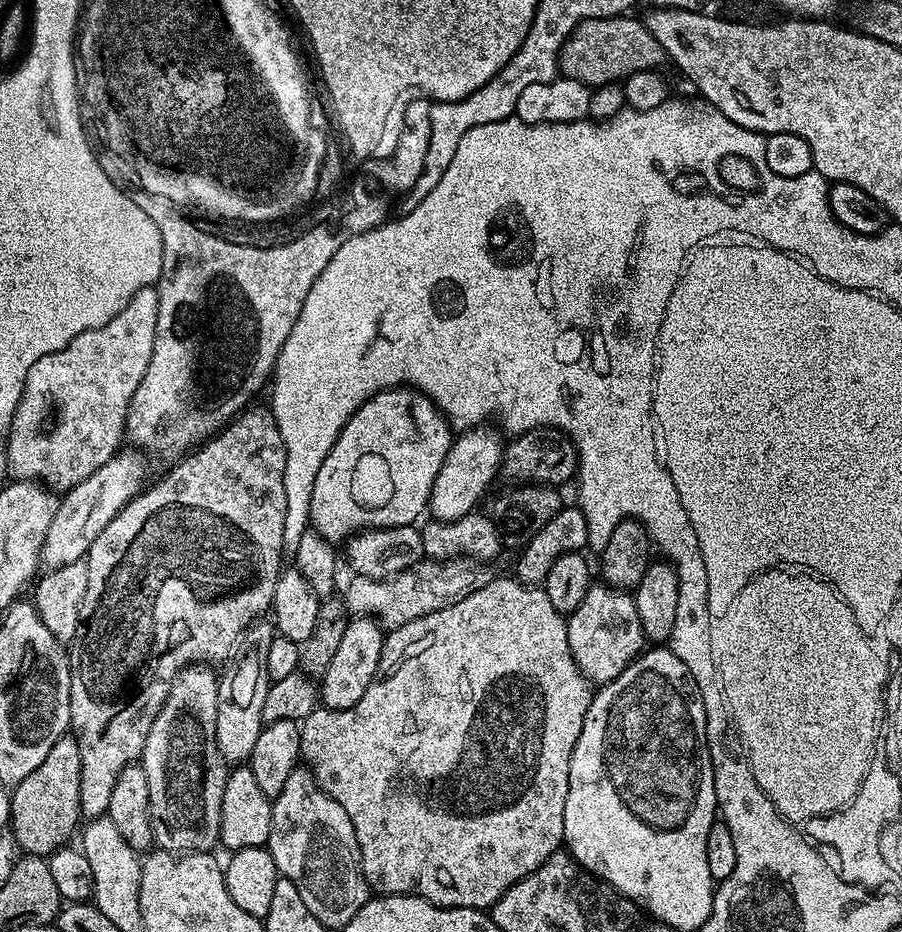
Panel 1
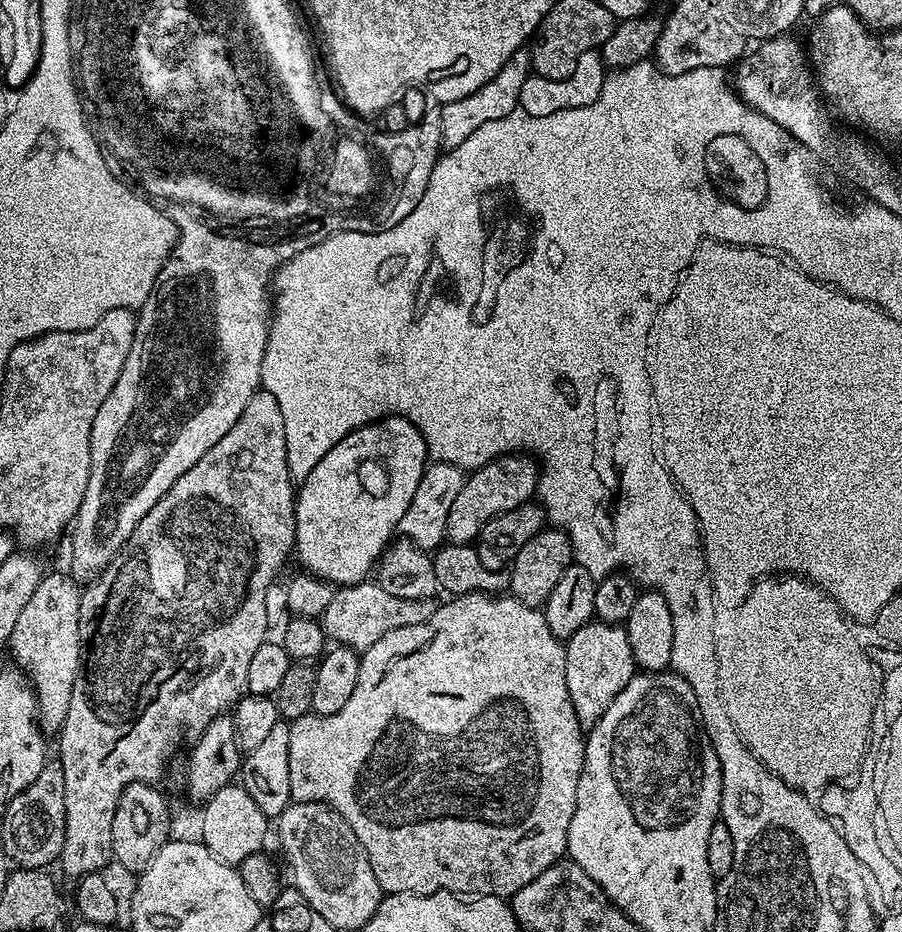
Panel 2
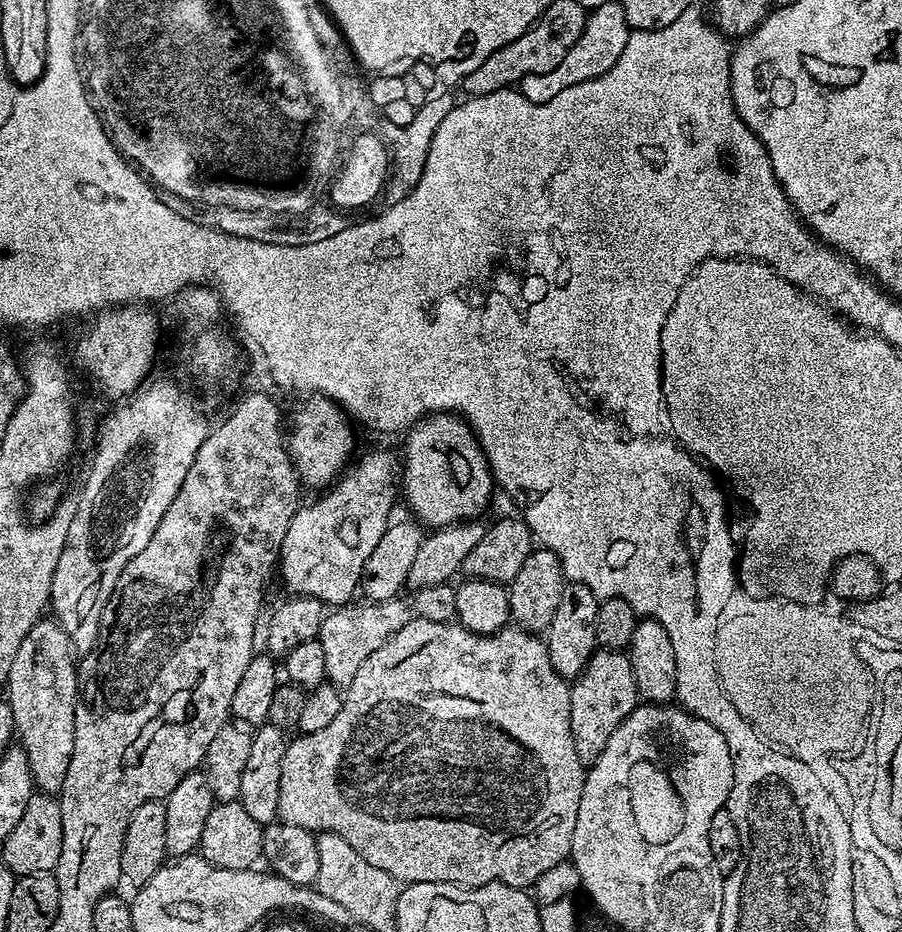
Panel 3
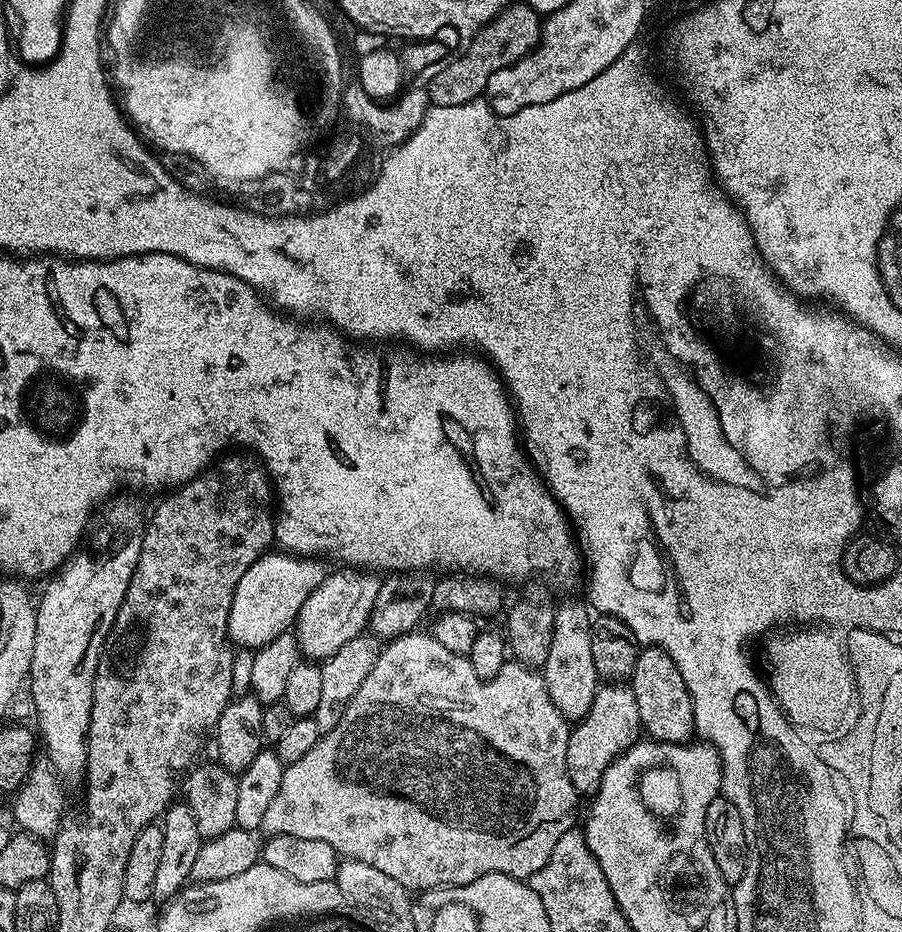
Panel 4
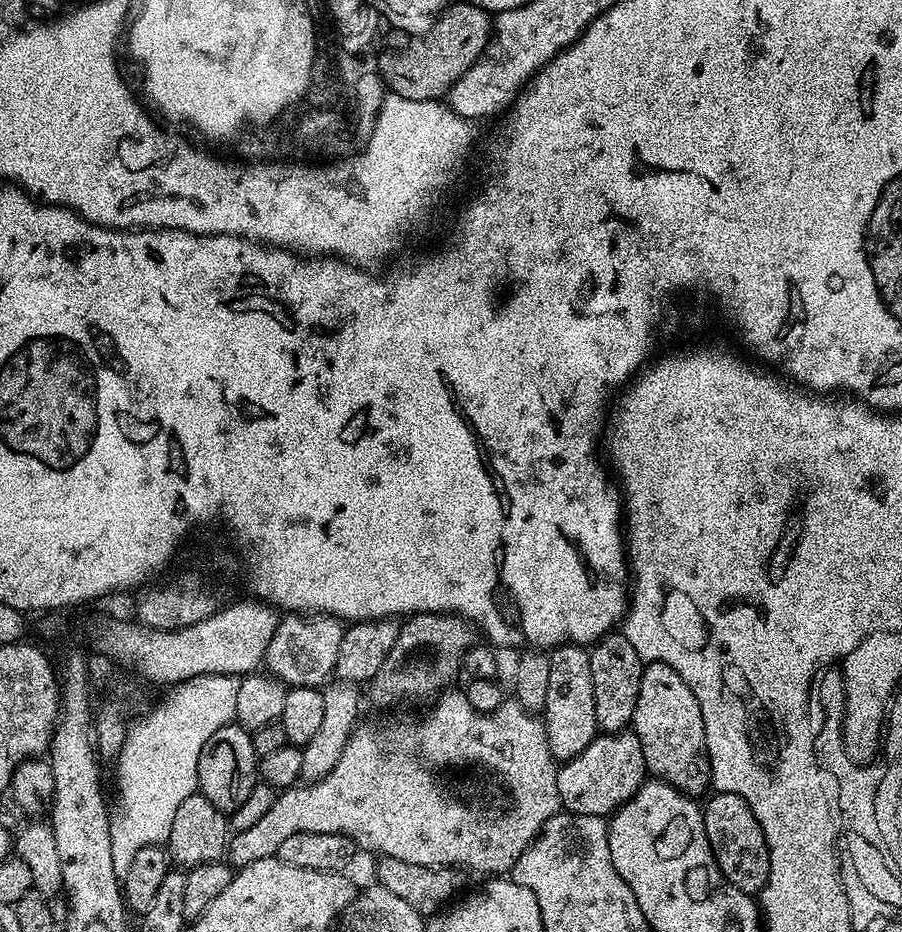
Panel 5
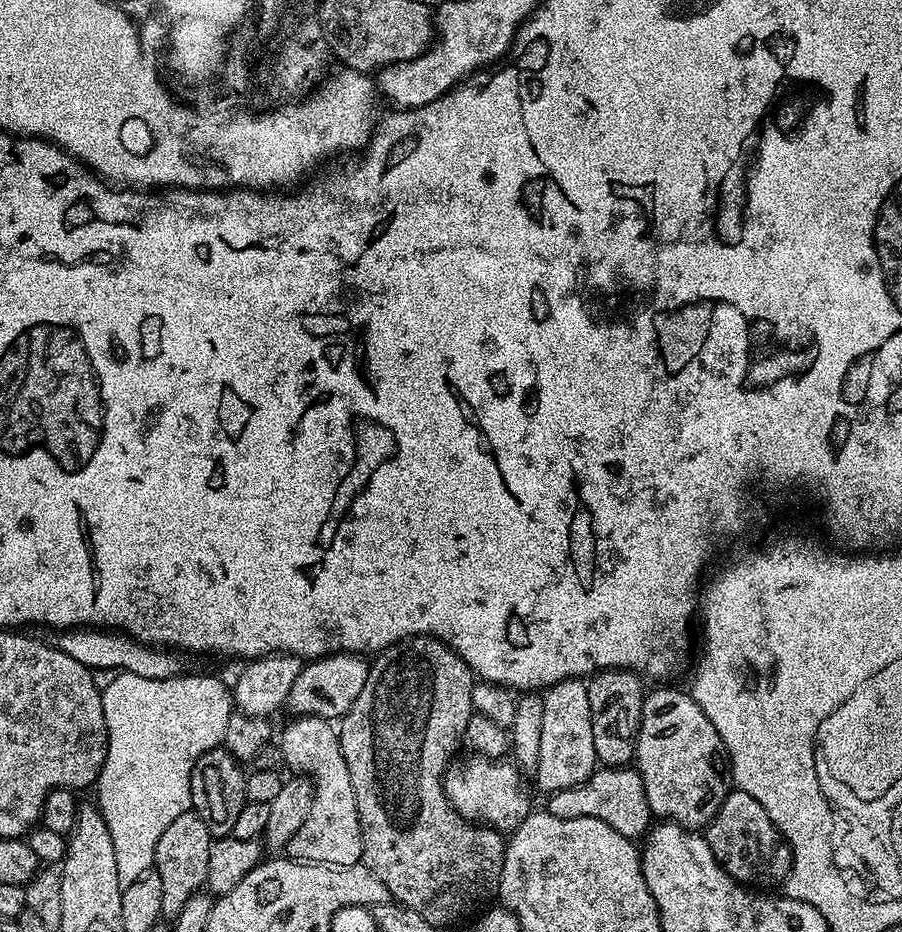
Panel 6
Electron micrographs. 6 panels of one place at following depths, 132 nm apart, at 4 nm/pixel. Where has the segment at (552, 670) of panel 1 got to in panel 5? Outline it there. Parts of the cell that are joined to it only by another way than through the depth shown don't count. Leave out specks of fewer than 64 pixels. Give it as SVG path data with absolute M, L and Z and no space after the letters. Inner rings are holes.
M444 690L436 698L436 705L425 716L411 716L408 712L400 712L397 716L386 717L385 720L361 719L352 729L352 736L346 742L344 752L338 758L332 772L320 777L315 782L304 782L299 786L283 789L277 795L274 806L270 806L268 813L255 826L250 826L250 830L235 833L229 839L226 853L227 863L231 864L233 869L239 870L250 866L250 862L262 862L262 858L275 856L278 846L282 846L282 842L286 842L286 838L290 838L290 834L309 832L310 834L347 836L357 849L365 848L368 852L377 852L375 854L377 857L398 858L402 862L410 862L414 866L455 868L457 870L469 868L472 872L492 872L488 874L511 873L518 858L522 858L528 845L544 829L544 823L561 811L558 798L558 778L556 777L558 761L553 758L548 745L543 719L539 715L526 711L512 698L505 699L504 703L497 706L493 712L477 712L474 706L470 706L470 702L460 690Z

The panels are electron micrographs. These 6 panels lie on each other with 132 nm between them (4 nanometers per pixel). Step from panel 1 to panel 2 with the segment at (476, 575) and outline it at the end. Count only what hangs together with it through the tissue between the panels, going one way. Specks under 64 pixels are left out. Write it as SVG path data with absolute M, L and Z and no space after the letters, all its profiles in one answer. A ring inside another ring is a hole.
M375 582L340 586L333 591L330 606L326 606L322 617L324 635L339 647L353 648L362 654L367 648L374 646L374 642L382 638L382 634L398 630L402 626L418 626L418 622L426 622L426 618L430 618L437 607L435 599L407 600L386 594L386 590L382 590L382 586Z

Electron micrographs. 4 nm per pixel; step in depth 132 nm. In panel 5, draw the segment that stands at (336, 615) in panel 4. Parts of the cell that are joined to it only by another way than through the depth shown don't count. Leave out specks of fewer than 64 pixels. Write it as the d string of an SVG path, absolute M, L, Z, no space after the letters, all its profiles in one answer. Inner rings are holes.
M285 615L277 623L274 638L270 638L270 646L266 646L263 667L288 688L320 688L329 679L327 676L331 677L335 673L344 629L345 625L334 616Z

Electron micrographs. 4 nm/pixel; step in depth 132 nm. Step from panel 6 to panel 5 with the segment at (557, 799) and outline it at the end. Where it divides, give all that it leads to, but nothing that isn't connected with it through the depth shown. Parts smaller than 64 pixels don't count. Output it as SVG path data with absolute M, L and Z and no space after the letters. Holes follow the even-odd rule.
M606 732L598 734L574 758L563 761L556 769L560 807L574 816L611 817L646 782L649 775L646 758L642 754L642 742L635 732Z

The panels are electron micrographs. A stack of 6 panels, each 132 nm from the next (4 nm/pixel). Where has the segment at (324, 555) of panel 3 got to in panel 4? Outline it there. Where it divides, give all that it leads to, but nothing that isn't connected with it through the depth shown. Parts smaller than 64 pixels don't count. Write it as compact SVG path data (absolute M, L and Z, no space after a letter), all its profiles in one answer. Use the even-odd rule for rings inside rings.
M269 550L258 557L254 566L242 574L238 586L234 590L234 602L230 602L230 622L228 623L228 638L233 645L244 650L255 650L274 642L283 632L289 631L295 625L298 614L302 610L302 602L310 598L310 594L326 575L321 561L307 556L293 556L283 550Z

